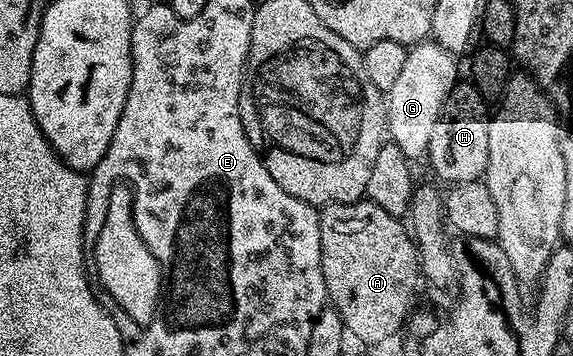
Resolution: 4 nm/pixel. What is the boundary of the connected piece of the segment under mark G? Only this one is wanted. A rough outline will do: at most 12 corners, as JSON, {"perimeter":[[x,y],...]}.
{"perimeter":[[414,44],[385,93],[386,134],[422,160],[456,56]]}

